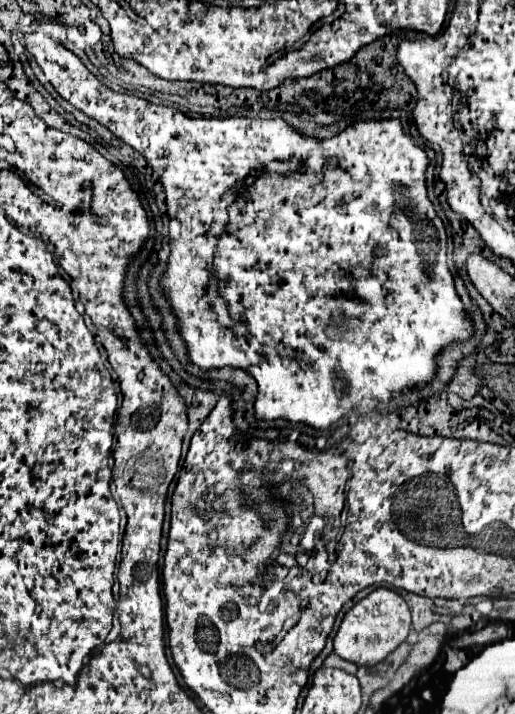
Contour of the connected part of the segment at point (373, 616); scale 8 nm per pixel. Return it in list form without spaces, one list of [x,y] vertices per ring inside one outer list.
[[[376,588],[346,612],[334,638],[334,652],[358,666],[374,666],[394,652],[410,632],[410,610],[402,596],[388,588]]]

